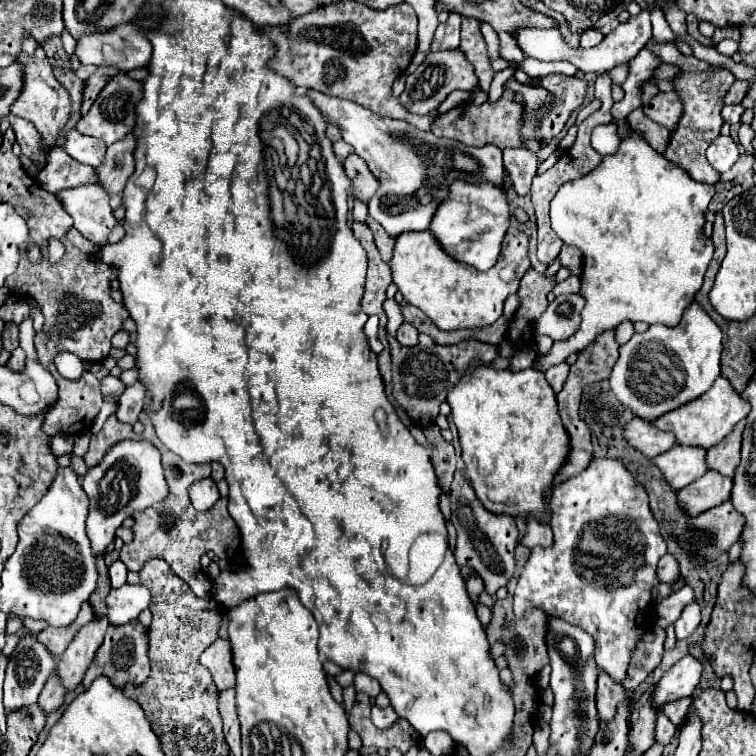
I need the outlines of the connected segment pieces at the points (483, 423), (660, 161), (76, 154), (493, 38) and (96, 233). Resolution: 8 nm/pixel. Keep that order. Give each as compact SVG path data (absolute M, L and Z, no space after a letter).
M476 361L476 365L452 387L452 391L448 391L446 403L452 409L452 421L458 429L466 473L480 503L492 513L540 515L540 519L548 519L548 507L544 507L542 491L544 487L552 487L552 471L564 463L568 437L564 435L564 427L558 417L556 395L546 383L544 373L532 367L524 371L494 369L492 365Z
M630 129L628 137L622 139L620 143L620 149L618 153L614 155L608 155L602 159L602 163L590 171L584 179L576 179L576 181L570 181L570 183L564 183L556 197L552 199L552 205L550 205L550 219L552 219L552 229L554 233L566 243L566 245L574 245L576 249L580 249L582 253L582 259L584 259L584 267L582 267L582 287L580 287L580 295L586 299L586 305L582 309L582 323L580 323L580 329L576 331L576 335L564 343L556 343L552 347L552 351L548 355L542 355L538 357L538 365L546 371L550 365L556 365L556 363L562 363L570 353L576 353L576 351L582 351L586 349L600 333L604 331L610 331L610 329L616 329L622 321L644 321L644 323L662 323L662 325L676 325L680 323L682 319L682 313L684 309L694 301L694 295L698 293L698 289L702 287L702 279L704 279L704 273L708 269L708 263L712 261L712 255L714 255L714 243L712 239L708 239L704 233L702 233L702 227L704 227L704 213L708 211L708 203L714 195L714 185L706 185L706 183L696 183L694 179L690 179L690 175L672 165L664 155L658 155L644 139L644 135L640 135L638 131Z
M70 129L66 133L66 145L64 145L66 153L90 167L96 167L96 163L100 163L100 159L104 159L104 151L106 145L100 143L100 139L92 139L92 137L84 137L80 135L76 129Z
M480 23L480 29L482 29L484 41L486 41L486 45L488 45L488 55L490 55L490 59L496 59L496 57L498 57L498 35L496 35L496 31L494 31L490 25L486 25L486 23Z
M80 185L74 189L58 191L58 201L74 219L74 227L92 243L106 245L110 229L118 223L110 209L110 197L96 185Z

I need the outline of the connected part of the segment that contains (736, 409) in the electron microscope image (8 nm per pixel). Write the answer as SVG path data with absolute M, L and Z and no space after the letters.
M718 377L704 395L700 395L698 399L674 411L660 415L658 419L652 421L652 425L660 431L674 433L678 445L692 445L692 447L702 447L708 451L710 447L718 445L734 429L734 425L742 421L746 415L748 415L748 405L740 399L740 395L736 395L736 391L732 391L732 385L728 383L728 379Z

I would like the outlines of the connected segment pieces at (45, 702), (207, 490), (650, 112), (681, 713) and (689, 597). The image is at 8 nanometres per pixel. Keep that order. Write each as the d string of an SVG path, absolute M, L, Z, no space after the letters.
M50 675L48 683L44 685L40 697L38 697L38 707L44 711L44 715L50 715L52 711L58 711L60 705L64 703L64 687L60 687L60 681L56 681L54 675Z
M210 477L196 481L188 489L188 495L190 495L192 507L196 507L198 511L206 511L208 507L212 507L216 503L216 499L220 499L218 489L216 489L216 483Z
M658 93L646 107L644 107L644 113L660 123L662 127L666 127L668 131L674 131L680 117L682 117L682 103L680 103L680 97L678 93Z
M690 697L680 699L680 701L676 701L676 703L668 703L668 707L664 707L664 715L668 715L668 717L670 717L670 721L672 721L674 725L678 725L678 723L682 723L682 721L684 721L684 717L686 717L686 713L688 713L688 707L690 707L690 703L692 703L692 699L690 699Z
M688 585L684 589L672 593L662 603L656 605L656 619L658 619L656 623L666 629L668 625L672 625L680 617L680 611L684 609L684 605L688 605L692 601L694 601L694 591Z

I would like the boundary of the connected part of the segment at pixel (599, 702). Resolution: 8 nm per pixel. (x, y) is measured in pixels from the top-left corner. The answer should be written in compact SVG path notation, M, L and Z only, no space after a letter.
M600 671L598 673L598 681L596 681L596 707L598 707L598 715L604 719L610 719L616 713L616 705L622 703L624 699L628 699L628 693L610 679L608 673Z

